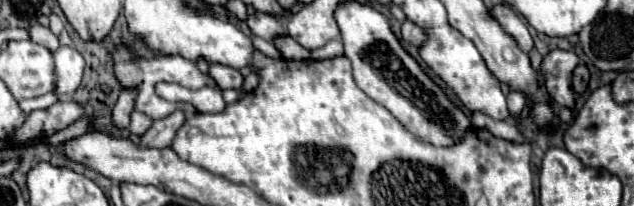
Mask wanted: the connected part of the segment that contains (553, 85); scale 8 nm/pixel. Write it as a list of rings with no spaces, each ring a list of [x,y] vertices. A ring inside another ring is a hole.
[[[555,49],[551,51],[543,63],[541,63],[541,73],[545,77],[545,87],[551,97],[561,107],[575,107],[575,91],[571,85],[573,69],[579,65],[579,57],[573,51],[563,51]]]

